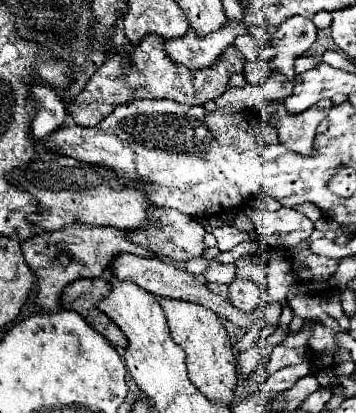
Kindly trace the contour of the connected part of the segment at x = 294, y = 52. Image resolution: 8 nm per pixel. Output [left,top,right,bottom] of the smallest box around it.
[272,17,316,81]

